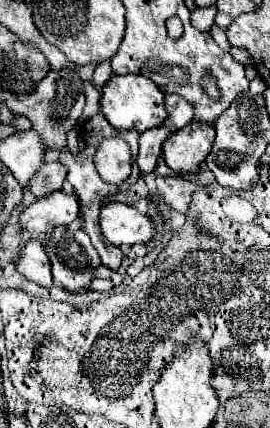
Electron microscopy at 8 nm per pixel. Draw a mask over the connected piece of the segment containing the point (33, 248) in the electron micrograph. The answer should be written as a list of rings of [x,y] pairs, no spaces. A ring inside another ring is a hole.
[[[30,239],[22,253],[16,257],[16,269],[30,281],[42,285],[42,287],[52,287],[52,273],[50,273],[50,259],[46,257],[42,243],[36,239]]]

